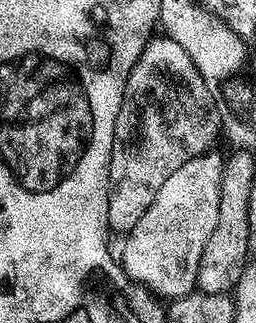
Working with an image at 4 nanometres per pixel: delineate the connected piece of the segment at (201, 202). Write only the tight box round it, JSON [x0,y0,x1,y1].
[119,151,226,300]

